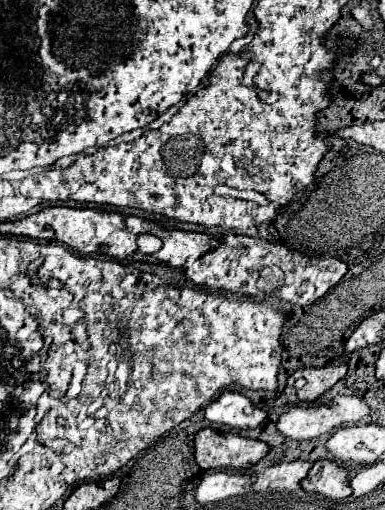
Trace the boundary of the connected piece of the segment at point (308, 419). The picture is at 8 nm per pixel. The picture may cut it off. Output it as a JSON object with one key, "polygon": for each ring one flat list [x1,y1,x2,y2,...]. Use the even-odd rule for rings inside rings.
{"polygon":[[335,395,329,405,295,405,277,419,277,429,285,437,305,441,337,427,351,425,369,417,369,407,359,397]]}

